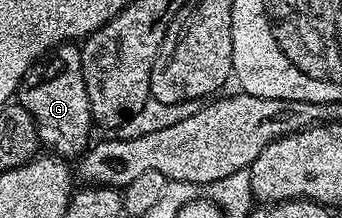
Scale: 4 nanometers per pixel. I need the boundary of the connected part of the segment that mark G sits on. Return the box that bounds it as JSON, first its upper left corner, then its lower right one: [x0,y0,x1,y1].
[16,43,95,159]

